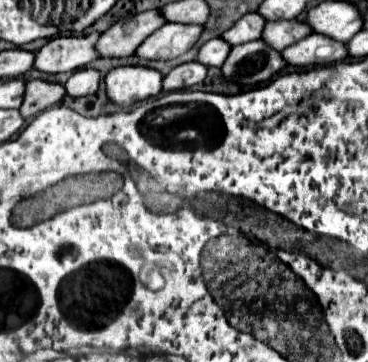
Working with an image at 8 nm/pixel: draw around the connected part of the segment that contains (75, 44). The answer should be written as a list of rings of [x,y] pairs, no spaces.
[[[98,32],[90,36],[80,36],[80,38],[48,40],[36,52],[34,68],[44,74],[72,72],[98,58],[98,52],[94,52],[94,40],[98,40]]]

